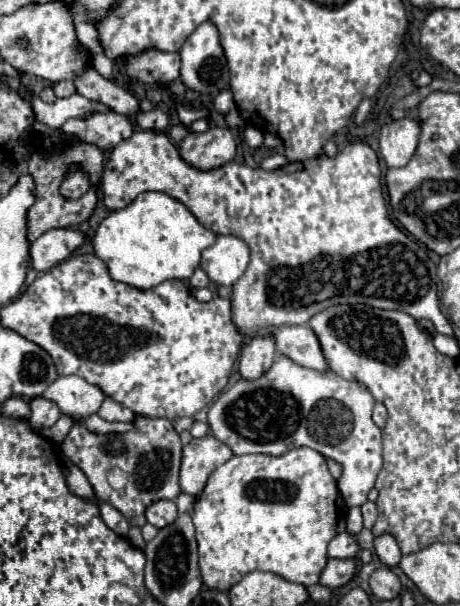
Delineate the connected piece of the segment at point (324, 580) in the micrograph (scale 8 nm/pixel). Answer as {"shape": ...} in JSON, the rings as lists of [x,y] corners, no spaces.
{"shape":[[[329,560],[319,576],[319,584],[327,588],[339,588],[347,584],[355,574],[355,562],[353,560]]]}

